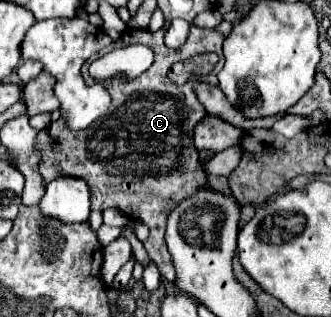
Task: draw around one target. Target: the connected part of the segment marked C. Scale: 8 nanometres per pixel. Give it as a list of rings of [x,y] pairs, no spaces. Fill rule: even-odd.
[[[191,24],[191,30],[189,30],[189,36],[187,36],[187,42],[177,48],[177,50],[171,50],[165,46],[165,32],[167,32],[167,26],[163,26],[161,30],[157,32],[151,32],[151,30],[125,30],[123,36],[115,42],[115,46],[129,46],[129,44],[145,44],[145,46],[155,46],[155,64],[143,72],[141,76],[137,76],[135,80],[127,80],[127,82],[113,82],[109,84],[109,94],[111,94],[111,110],[99,118],[97,122],[93,122],[87,130],[81,130],[81,132],[71,132],[65,128],[65,122],[63,120],[57,120],[53,122],[47,132],[39,132],[37,136],[37,146],[39,146],[39,152],[41,152],[41,164],[39,164],[39,170],[45,178],[45,182],[57,178],[57,176],[77,176],[77,178],[83,178],[87,180],[87,184],[91,186],[91,194],[93,194],[93,210],[105,210],[105,208],[111,208],[111,206],[119,206],[129,218],[133,220],[141,220],[149,226],[151,234],[147,238],[147,242],[143,244],[149,258],[159,266],[161,270],[161,276],[167,280],[167,282],[173,282],[175,280],[175,270],[173,270],[173,264],[171,264],[171,256],[167,252],[167,246],[165,246],[165,224],[167,224],[167,214],[169,210],[173,210],[179,200],[191,196],[195,190],[207,186],[207,178],[205,174],[201,172],[199,168],[199,154],[193,146],[193,128],[195,124],[207,116],[207,112],[203,110],[203,106],[197,102],[193,90],[191,90],[191,84],[193,80],[189,80],[187,84],[183,86],[177,86],[173,84],[169,78],[167,78],[167,70],[171,68],[171,64],[183,60],[183,58],[189,58],[193,56],[193,52],[215,52],[219,54],[219,68],[223,66],[223,40],[225,36],[217,30],[205,30],[205,28],[197,28]]]

